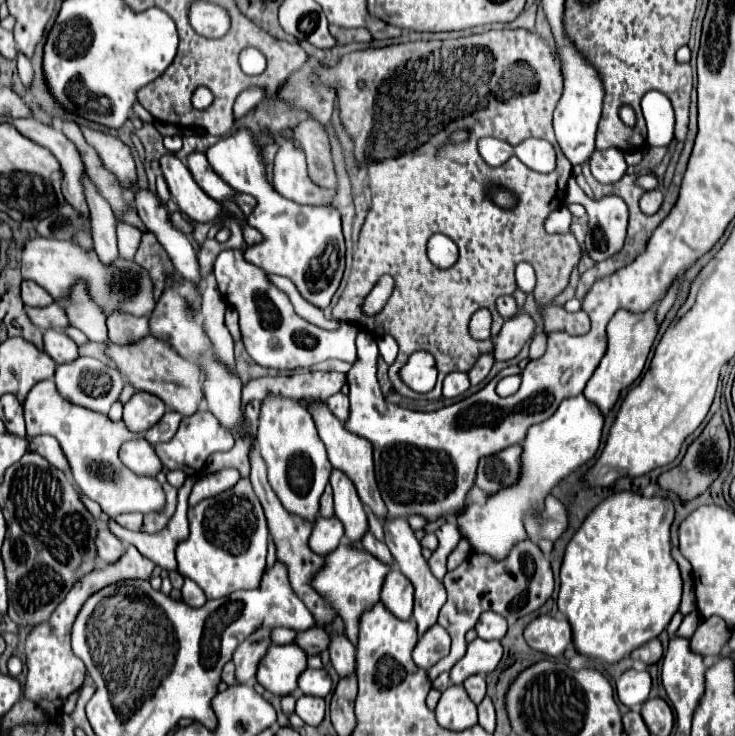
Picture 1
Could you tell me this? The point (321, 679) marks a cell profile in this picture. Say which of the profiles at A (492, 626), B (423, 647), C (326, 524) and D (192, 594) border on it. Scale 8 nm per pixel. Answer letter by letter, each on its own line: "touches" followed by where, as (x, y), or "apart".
A: apart
B: apart
C: apart
D: apart

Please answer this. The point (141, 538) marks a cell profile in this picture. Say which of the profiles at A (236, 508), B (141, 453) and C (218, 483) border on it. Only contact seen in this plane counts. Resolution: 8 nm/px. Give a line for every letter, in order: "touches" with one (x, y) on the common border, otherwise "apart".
A: touches (182, 539)
B: apart
C: touches (190, 492)

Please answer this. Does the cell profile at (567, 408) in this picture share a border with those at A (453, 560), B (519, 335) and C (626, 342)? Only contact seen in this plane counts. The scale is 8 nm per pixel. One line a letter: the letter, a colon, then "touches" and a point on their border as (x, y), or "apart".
A: touches (468, 542)
B: apart
C: touches (593, 403)

